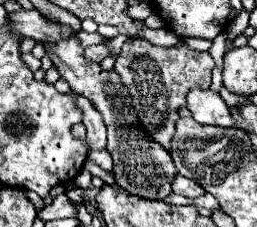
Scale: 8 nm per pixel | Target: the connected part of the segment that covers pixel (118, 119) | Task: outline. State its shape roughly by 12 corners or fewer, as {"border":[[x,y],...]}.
{"border":[[76,34],[48,52],[108,128],[114,182],[164,200],[178,170],[140,130],[128,88]]}

